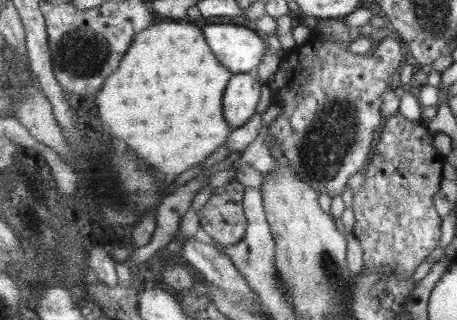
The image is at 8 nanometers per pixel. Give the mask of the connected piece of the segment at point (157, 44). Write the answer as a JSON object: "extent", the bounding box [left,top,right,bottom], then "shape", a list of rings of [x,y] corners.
{"extent":[97,20,236,181],"shape":[[[185,20],[153,24],[149,30],[137,35],[137,44],[129,50],[125,64],[121,64],[113,78],[105,82],[105,88],[97,96],[101,118],[111,126],[113,136],[129,142],[145,162],[169,174],[168,181],[176,180],[179,174],[211,158],[226,144],[235,129],[225,118],[225,92],[236,74],[219,62],[201,24],[181,22]]]}

